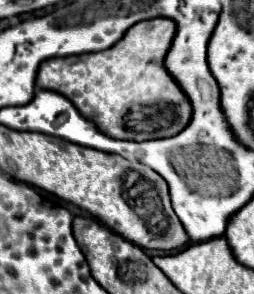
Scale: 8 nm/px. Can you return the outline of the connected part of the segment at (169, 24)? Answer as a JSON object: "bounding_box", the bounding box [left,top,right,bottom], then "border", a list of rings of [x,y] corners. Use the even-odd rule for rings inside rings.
{"bounding_box":[36,17,192,141],"border":[[[154,17],[148,21],[140,21],[132,25],[126,35],[110,49],[100,53],[84,53],[74,57],[54,57],[40,65],[36,85],[40,89],[60,91],[66,99],[74,103],[74,107],[90,121],[94,121],[106,135],[114,139],[128,139],[128,141],[148,141],[148,139],[162,139],[178,135],[188,121],[192,119],[192,103],[174,77],[168,73],[164,59],[168,49],[172,47],[176,35],[176,23],[168,17]]]}

